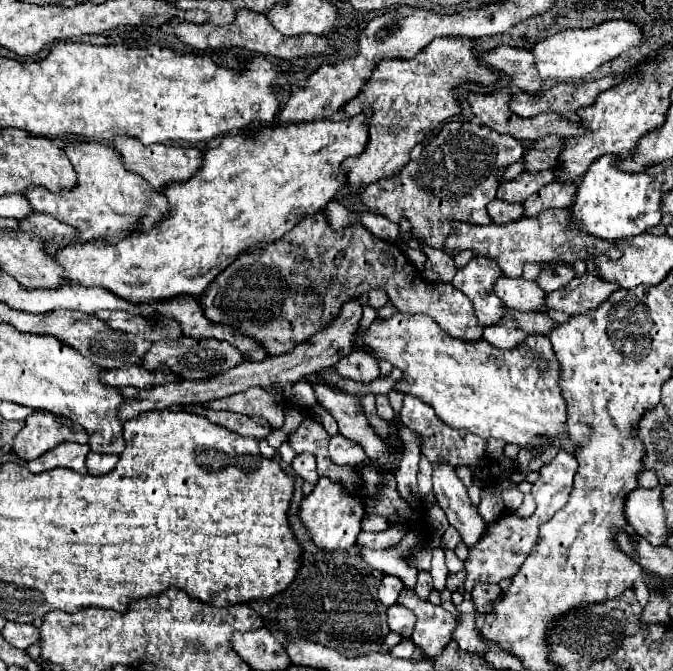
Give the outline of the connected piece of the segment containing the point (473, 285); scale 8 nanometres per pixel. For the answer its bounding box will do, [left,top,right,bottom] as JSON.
[451,257,505,327]

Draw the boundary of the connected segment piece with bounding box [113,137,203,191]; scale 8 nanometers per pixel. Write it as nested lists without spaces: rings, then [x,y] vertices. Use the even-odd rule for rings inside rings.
[[[121,137],[113,145],[123,155],[125,167],[129,167],[133,173],[141,175],[157,191],[165,189],[173,181],[175,183],[187,181],[189,177],[193,177],[193,173],[201,167],[201,161],[203,161],[203,153],[199,149],[195,149],[195,147],[173,147],[173,145],[163,145],[163,143],[145,147],[133,137]]]

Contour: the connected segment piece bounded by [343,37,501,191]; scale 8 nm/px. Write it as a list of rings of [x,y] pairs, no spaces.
[[[459,37],[435,39],[413,59],[381,61],[375,67],[371,79],[363,85],[361,93],[343,107],[347,117],[361,113],[365,107],[373,109],[367,149],[359,157],[347,159],[343,165],[347,171],[349,187],[363,191],[369,183],[389,177],[407,165],[409,153],[419,141],[429,137],[449,117],[461,113],[461,105],[453,95],[455,87],[463,83],[477,83],[487,87],[499,79],[499,73],[491,73],[487,65],[479,63],[477,55],[473,53],[473,41]]]

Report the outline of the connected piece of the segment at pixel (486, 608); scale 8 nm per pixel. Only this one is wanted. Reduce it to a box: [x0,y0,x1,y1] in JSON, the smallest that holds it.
[471,583,501,613]

